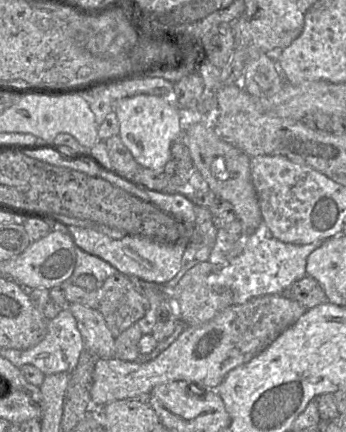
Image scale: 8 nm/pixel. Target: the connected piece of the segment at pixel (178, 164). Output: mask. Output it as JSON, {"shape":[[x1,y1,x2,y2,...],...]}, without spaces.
{"shape":[[180,139,173,142,169,159,164,166,168,176,165,193,184,193,194,165,187,145]]}

